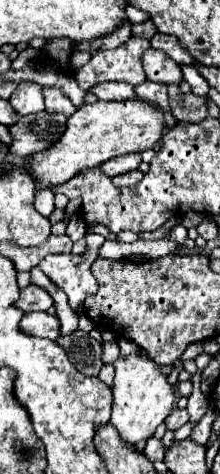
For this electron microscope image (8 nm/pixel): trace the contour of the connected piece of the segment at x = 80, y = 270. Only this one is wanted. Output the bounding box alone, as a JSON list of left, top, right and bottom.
[38,233,106,311]

